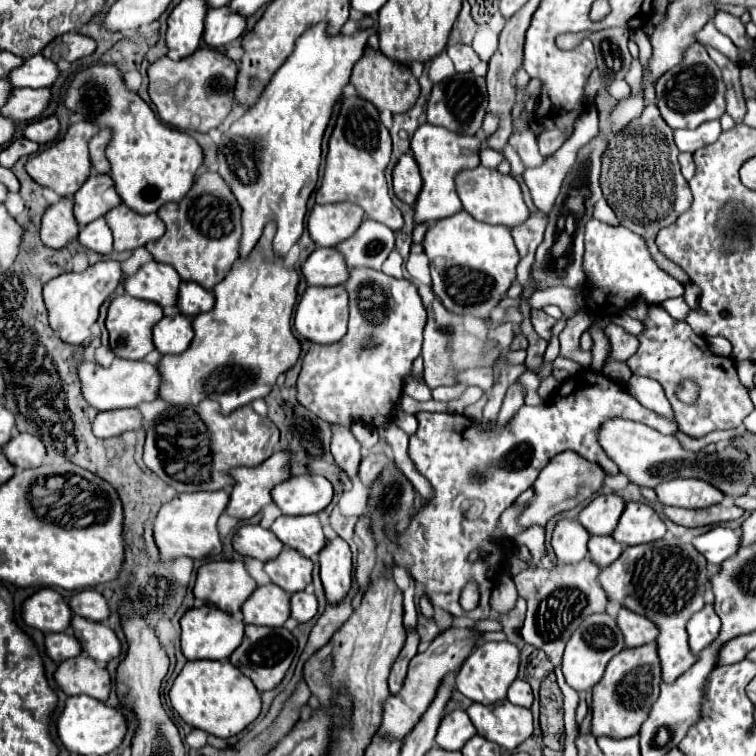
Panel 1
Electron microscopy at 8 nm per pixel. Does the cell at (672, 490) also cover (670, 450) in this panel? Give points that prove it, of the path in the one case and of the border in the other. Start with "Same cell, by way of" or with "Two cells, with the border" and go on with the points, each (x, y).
Two cells, with the border (655, 487), (658, 487), (661, 483), (671, 481), (671, 479), (693, 478), (710, 483), (713, 487), (716, 487), (716, 490), (722, 491), (726, 498)

